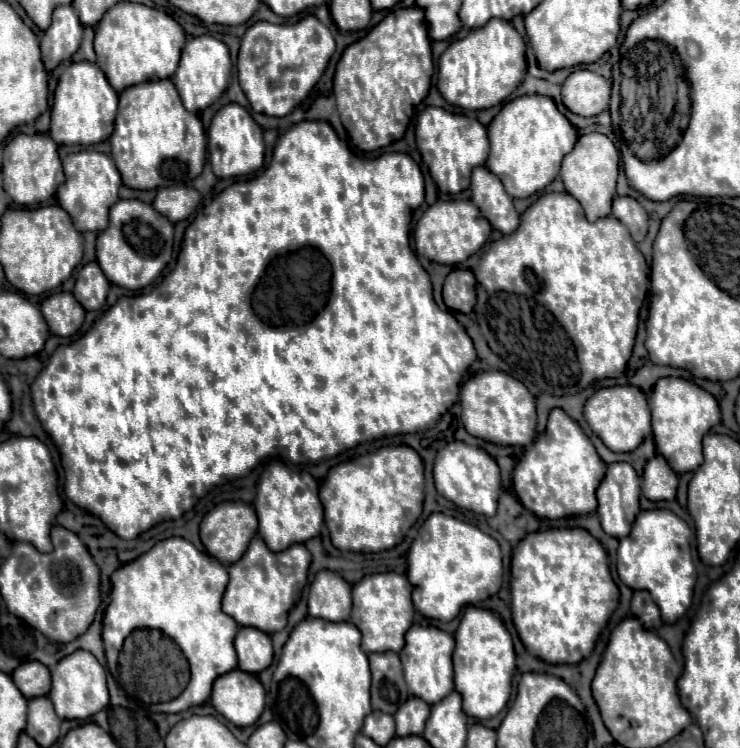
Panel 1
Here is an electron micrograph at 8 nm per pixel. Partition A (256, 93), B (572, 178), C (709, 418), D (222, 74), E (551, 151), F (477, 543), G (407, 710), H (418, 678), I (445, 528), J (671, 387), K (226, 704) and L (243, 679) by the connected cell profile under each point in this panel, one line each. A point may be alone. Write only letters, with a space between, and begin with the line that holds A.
A
B
C J
D
E
F I
G
H
K L

